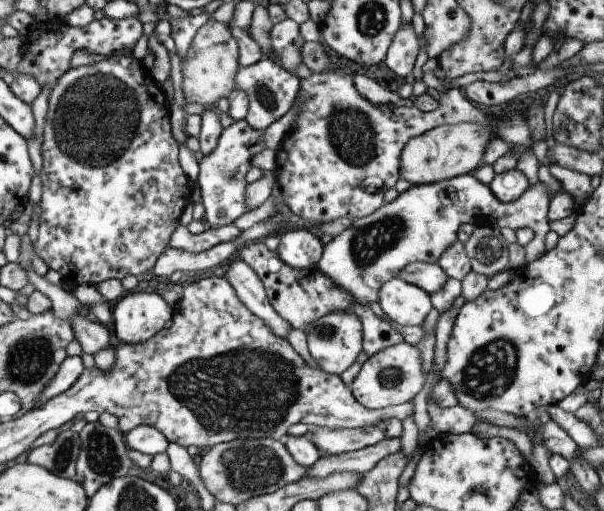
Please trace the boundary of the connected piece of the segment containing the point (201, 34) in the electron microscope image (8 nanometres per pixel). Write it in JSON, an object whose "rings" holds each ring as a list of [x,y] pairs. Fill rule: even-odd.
{"rings":[[[210,19],[206,22],[190,44],[188,54],[182,59],[182,93],[189,105],[199,104],[205,109],[216,105],[236,89],[239,66],[239,45],[228,25]]]}

